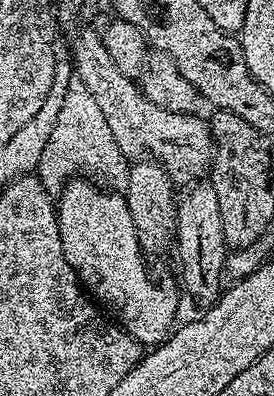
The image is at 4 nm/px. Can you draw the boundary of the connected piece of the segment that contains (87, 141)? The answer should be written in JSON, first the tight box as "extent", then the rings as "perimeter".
{"extent":[37,75,129,191],"perimeter":[[[72,75],[65,91],[65,103],[61,103],[61,111],[57,114],[57,127],[53,127],[49,143],[45,143],[45,151],[41,155],[41,163],[37,170],[39,182],[47,189],[59,191],[76,175],[90,175],[100,182],[115,181],[118,177],[120,180],[129,168],[128,162],[123,161],[126,161],[125,154],[119,150],[117,139],[113,139],[113,131],[109,131],[109,123],[101,112],[101,107],[97,107],[97,99],[89,95],[89,87],[85,87],[78,75]]]}

